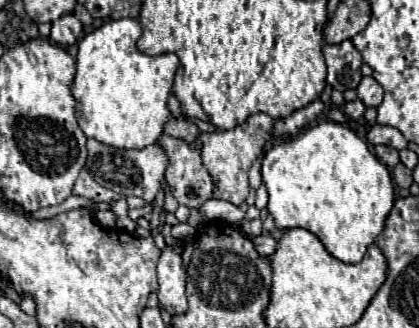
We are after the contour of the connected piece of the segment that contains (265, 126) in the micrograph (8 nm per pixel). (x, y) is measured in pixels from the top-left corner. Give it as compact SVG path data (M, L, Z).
M253 114L241 126L229 132L215 130L215 132L201 132L197 136L197 148L201 152L203 164L215 182L213 198L229 200L235 206L245 202L249 194L247 172L251 164L257 160L257 156L261 154L261 150L265 150L265 146L271 142L271 138L273 138L273 118L267 114Z

